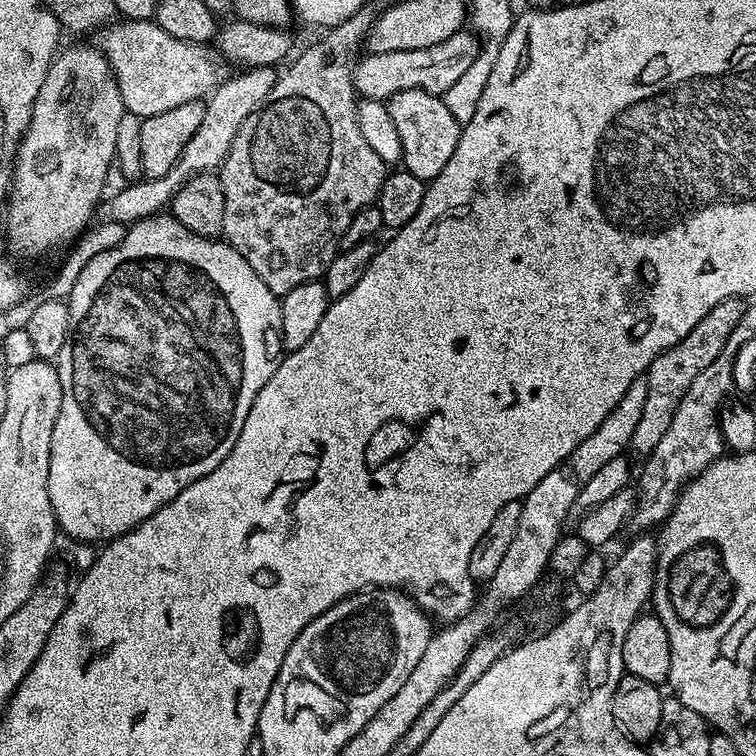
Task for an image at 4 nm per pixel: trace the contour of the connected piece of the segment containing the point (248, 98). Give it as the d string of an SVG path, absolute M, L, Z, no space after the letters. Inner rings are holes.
M250 68L238 72L238 75L227 77L209 96L205 103L202 123L194 136L183 147L179 160L170 168L170 172L158 179L141 179L126 185L110 200L105 199L97 207L97 217L103 222L120 223L130 226L139 220L148 219L163 211L171 200L192 176L199 173L217 171L229 153L230 142L238 132L239 126L254 112L266 94L270 94L274 83L272 68ZM164 207L164 208L163 208Z

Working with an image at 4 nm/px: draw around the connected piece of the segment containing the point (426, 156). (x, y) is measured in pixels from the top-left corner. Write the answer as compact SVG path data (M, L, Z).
M415 88L394 94L386 101L386 105L401 142L403 171L414 174L414 178L425 182L442 174L442 166L450 162L450 158L454 155L454 146L458 146L462 127L444 104L443 99Z

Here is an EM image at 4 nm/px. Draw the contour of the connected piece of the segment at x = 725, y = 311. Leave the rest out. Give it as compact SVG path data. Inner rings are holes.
M738 296L718 302L718 306L714 306L714 310L710 310L710 314L706 314L706 318L702 318L702 322L698 322L698 326L694 326L686 338L682 338L682 342L670 346L670 350L654 358L646 373L646 406L642 406L642 418L638 418L638 426L634 426L630 445L631 451L636 451L640 458L646 458L654 446L658 446L662 434L666 434L670 427L674 410L678 410L678 404L682 398L686 398L686 390L690 390L694 378L698 378L698 374L702 374L702 370L706 370L706 366L710 366L718 354L722 354L722 346L726 346L730 334L734 334L734 326L742 322L745 307L745 301Z

